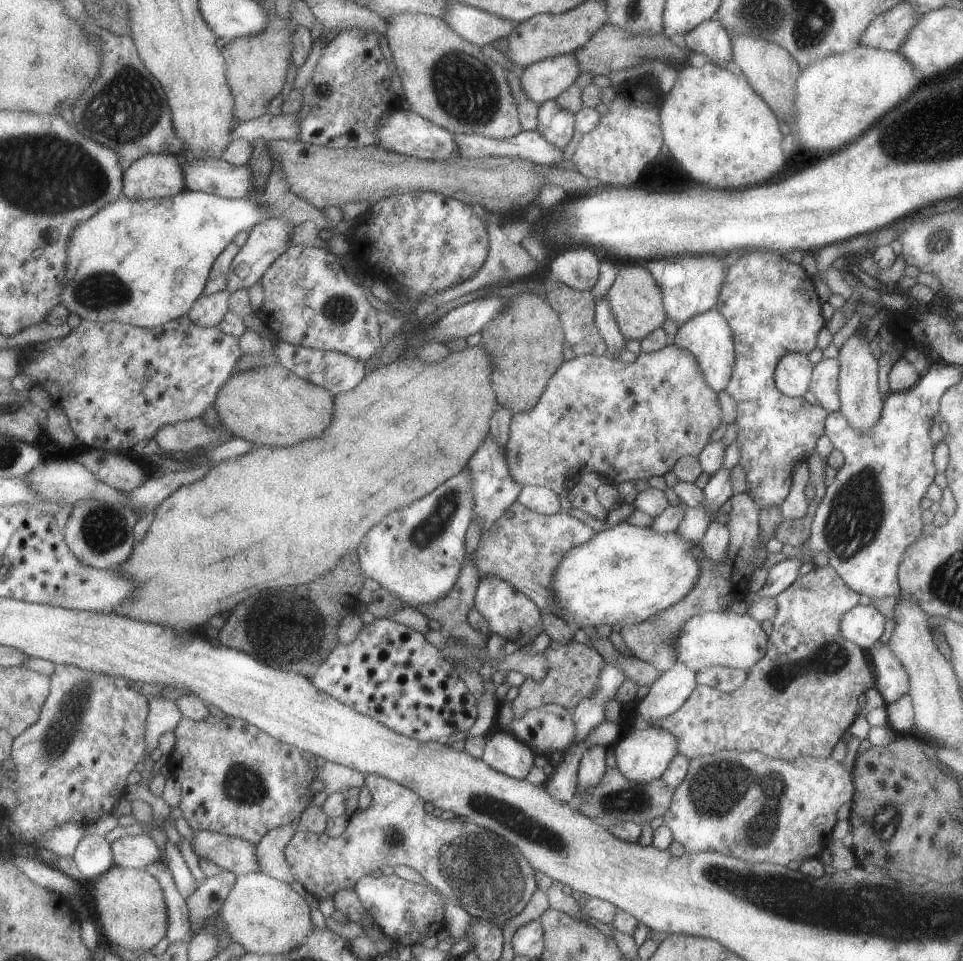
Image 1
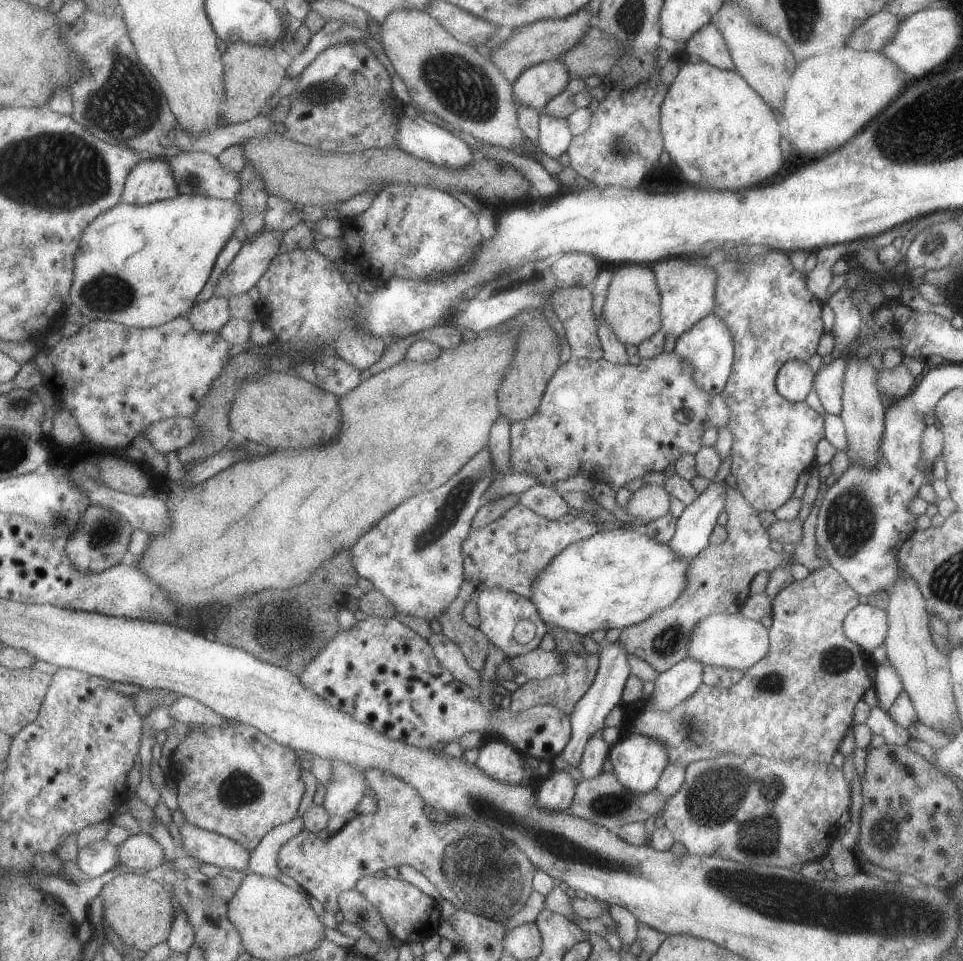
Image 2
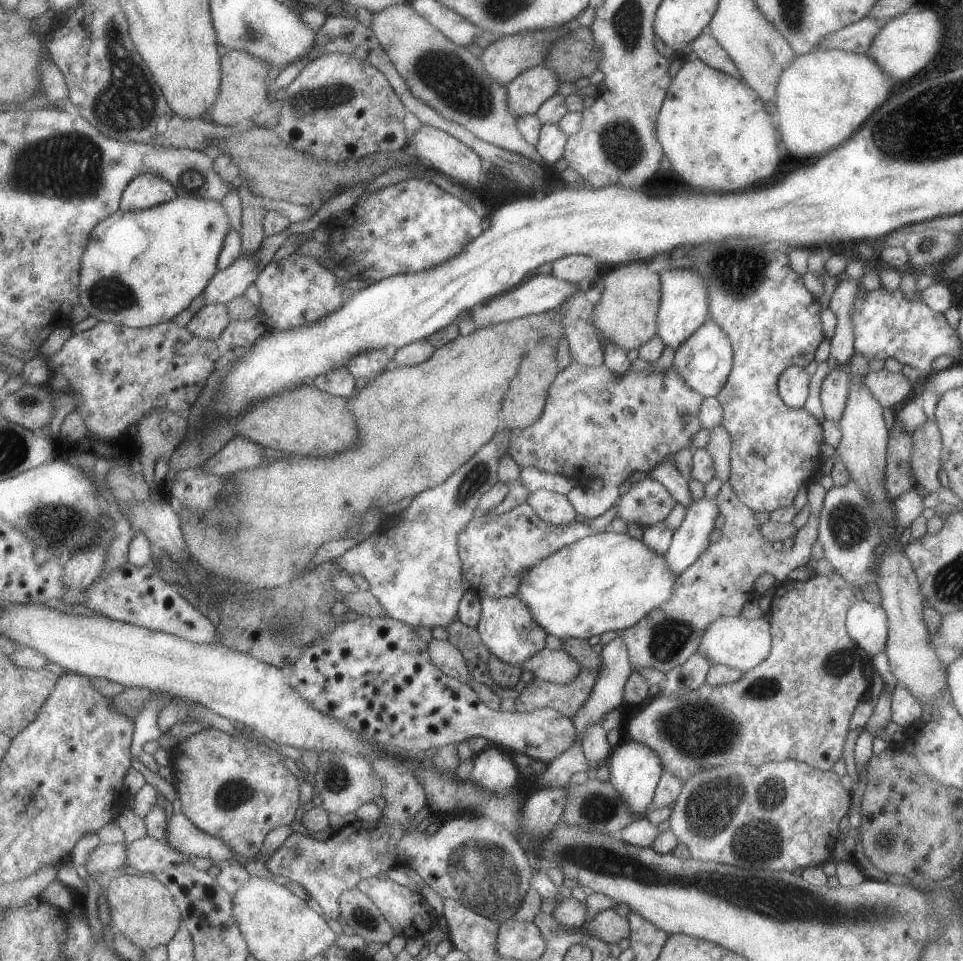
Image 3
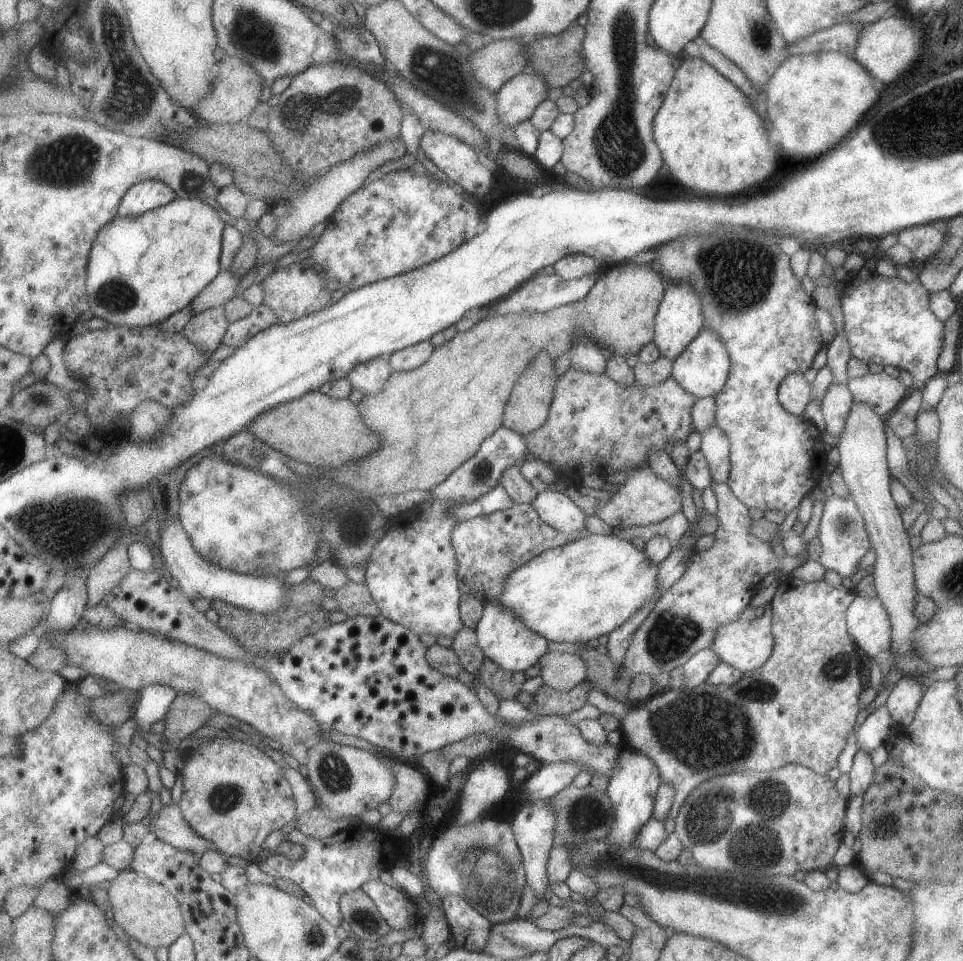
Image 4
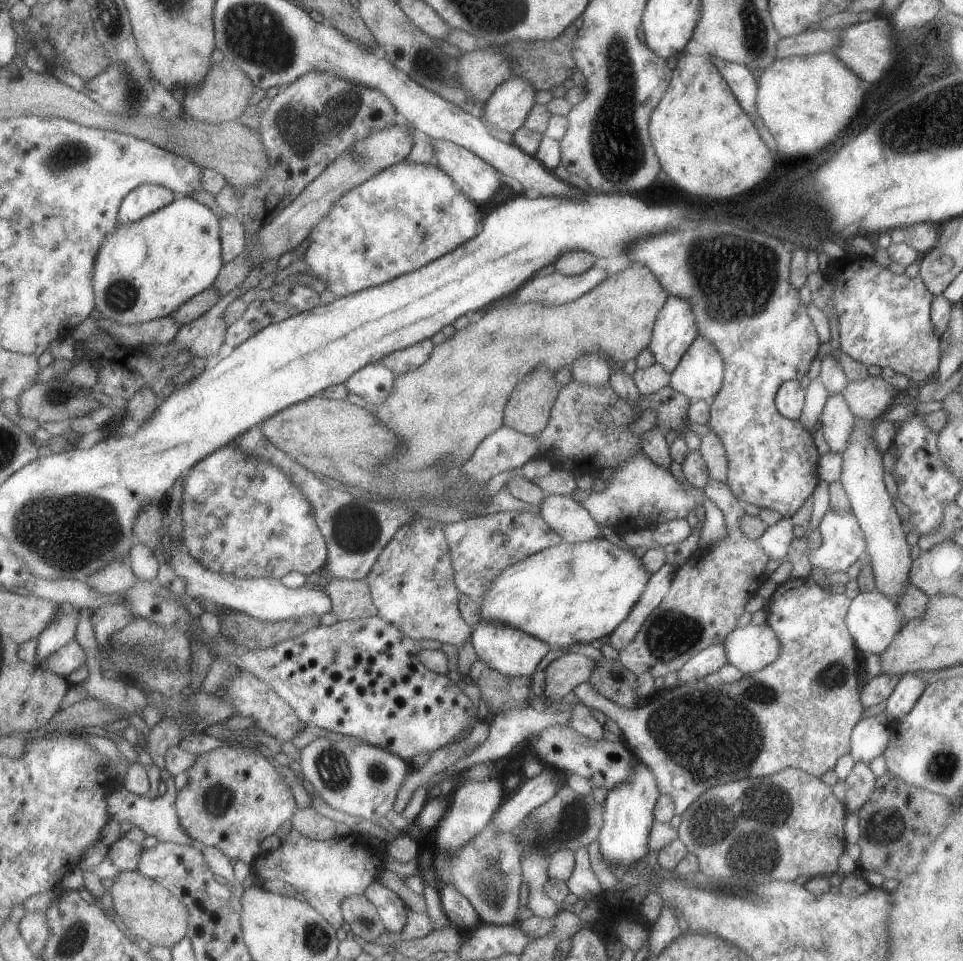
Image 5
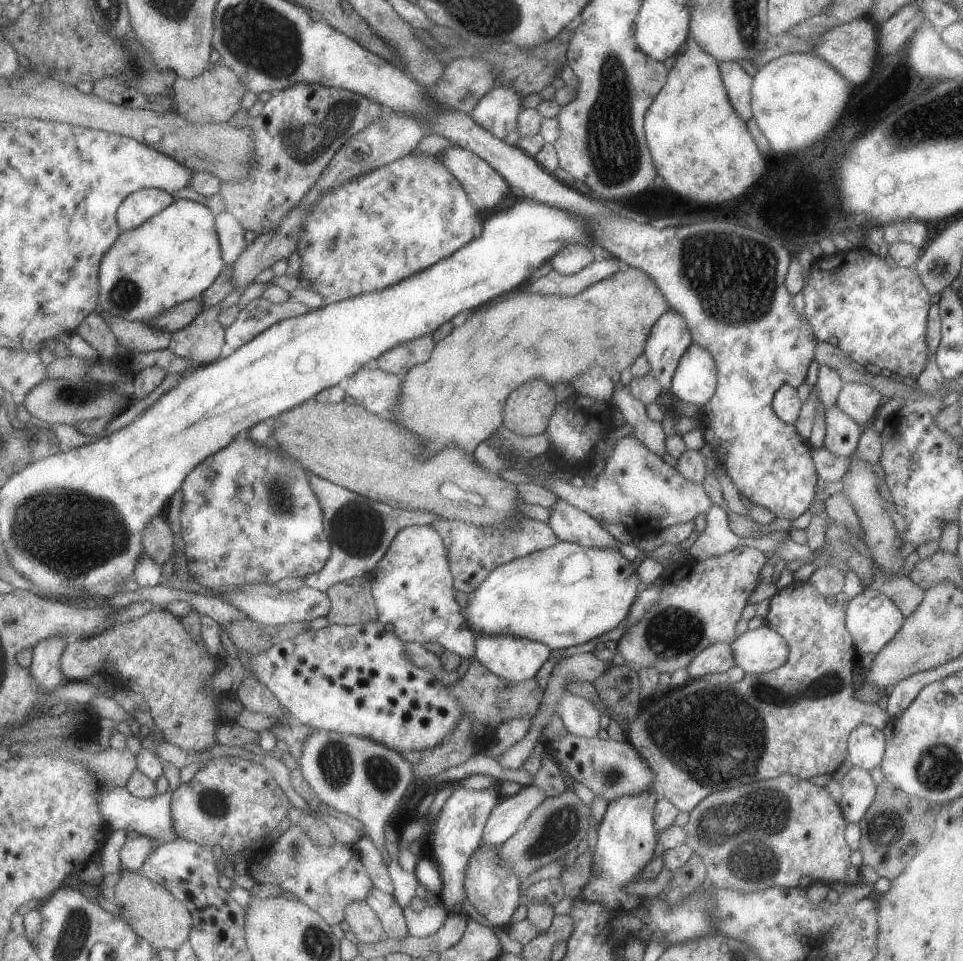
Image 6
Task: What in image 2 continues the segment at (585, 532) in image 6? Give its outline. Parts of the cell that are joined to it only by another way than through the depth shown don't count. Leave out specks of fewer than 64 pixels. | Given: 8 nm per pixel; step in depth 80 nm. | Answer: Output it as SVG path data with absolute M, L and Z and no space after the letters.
M537 483L520 492L518 502L535 511L535 514L551 520L561 518L569 508L559 492Z

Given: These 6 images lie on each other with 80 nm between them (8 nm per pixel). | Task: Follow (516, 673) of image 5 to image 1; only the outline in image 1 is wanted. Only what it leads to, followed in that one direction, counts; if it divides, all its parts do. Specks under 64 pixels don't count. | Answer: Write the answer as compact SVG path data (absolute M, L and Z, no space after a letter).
M483 577L476 592L476 609L487 618L490 634L518 642L520 649L533 640L542 630L541 609L522 592L515 590L511 583L499 577Z

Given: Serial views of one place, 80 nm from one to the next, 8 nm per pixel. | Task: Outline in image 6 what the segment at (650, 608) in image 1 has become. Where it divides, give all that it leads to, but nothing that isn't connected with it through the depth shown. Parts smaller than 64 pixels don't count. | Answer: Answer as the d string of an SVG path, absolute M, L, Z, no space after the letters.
M558 541L553 546L526 554L525 557L517 557L493 570L476 593L470 596L470 605L463 612L478 634L528 638L547 645L552 651L583 644L615 628L621 620L625 620L639 590L641 584L636 570L617 549L584 547Z

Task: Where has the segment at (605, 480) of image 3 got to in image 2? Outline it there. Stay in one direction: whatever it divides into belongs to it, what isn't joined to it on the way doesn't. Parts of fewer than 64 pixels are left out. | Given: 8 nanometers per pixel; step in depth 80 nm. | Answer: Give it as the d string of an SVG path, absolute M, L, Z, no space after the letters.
M663 351L653 358L640 359L639 363L630 365L625 363L616 365L606 361L603 357L589 360L588 358L570 358L565 363L560 363L556 371L551 375L549 384L546 385L546 390L542 394L542 400L539 401L538 409L535 410L533 416L525 420L515 421L510 423L510 451L509 464L511 472L523 473L532 476L537 483L551 487L557 481L567 481L569 478L577 476L581 473L587 473L596 482L604 482L608 484L614 493L623 484L635 478L642 478L647 472L661 472L669 464L673 464L677 457L683 453L694 455L701 446L701 435L705 430L710 428L710 423L707 419L707 411L709 410L710 394L704 391L692 377L692 366L674 351Z

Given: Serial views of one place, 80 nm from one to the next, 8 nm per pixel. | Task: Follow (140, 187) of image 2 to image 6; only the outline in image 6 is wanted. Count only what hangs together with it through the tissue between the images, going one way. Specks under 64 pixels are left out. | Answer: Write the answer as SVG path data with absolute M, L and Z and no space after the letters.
M148 188L131 193L118 210L121 230L128 231L143 225L173 202L173 194L166 190Z

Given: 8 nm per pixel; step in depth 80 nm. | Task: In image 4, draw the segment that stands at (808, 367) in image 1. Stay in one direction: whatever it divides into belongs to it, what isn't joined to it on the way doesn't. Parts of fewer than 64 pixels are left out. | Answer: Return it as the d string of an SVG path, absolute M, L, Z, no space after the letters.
M804 373L786 374L778 384L777 398L779 404L791 414L803 414L809 397L809 384L805 381Z

